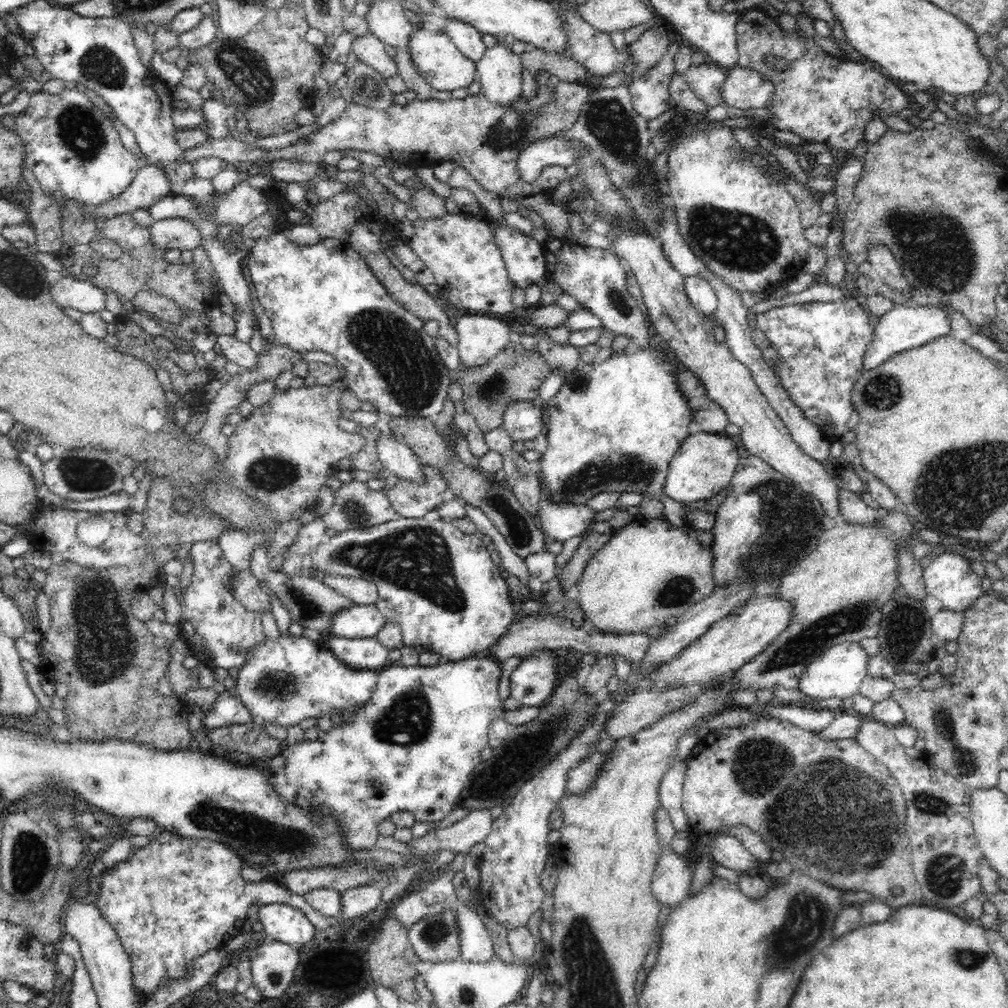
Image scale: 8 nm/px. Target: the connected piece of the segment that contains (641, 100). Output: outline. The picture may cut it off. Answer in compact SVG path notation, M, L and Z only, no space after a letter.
M674 38L674 44L667 48L662 60L654 68L646 70L644 76L628 81L628 89L630 89L630 95L632 95L634 110L648 121L662 116L666 110L674 106L669 95L669 84L674 74L674 56L676 56L679 48L680 46L676 44L676 39Z

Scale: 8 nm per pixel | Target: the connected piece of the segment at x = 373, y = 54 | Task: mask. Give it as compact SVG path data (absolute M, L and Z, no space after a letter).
M372 34L356 37L351 44L354 56L373 68L378 74L389 78L396 76L397 63L386 53L384 43Z

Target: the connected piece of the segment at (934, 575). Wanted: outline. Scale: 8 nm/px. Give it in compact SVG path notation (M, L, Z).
M944 551L935 558L928 558L923 562L923 581L927 594L935 596L943 606L943 609L963 613L974 606L978 598L986 594L982 591L980 575L972 571L970 563L965 557L956 553Z

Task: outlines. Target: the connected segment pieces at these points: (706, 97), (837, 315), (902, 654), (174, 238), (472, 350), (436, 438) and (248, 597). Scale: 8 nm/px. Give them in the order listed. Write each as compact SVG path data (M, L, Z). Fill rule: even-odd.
M706 61L690 66L683 75L694 94L709 108L724 104L721 90L727 74L722 67Z
M844 297L834 302L807 302L772 308L757 314L753 327L759 328L770 341L770 346L778 353L777 373L782 389L788 393L790 401L800 407L806 420L816 425L830 440L839 438L849 430L855 430L859 423L858 411L852 404L852 392L856 381L864 374L864 356L872 343L875 326L870 323L870 315L862 306L861 298Z
M898 587L892 600L882 606L881 614L883 616L877 636L880 644L878 655L893 664L896 673L909 672L922 680L925 676L938 672L938 665L947 652L944 649L944 643L934 634L931 617L926 612L923 602L913 600L904 589Z
M166 218L149 226L151 243L162 250L194 250L202 245L198 227L186 218Z
M463 312L456 319L459 358L466 368L487 365L510 343L510 327L503 319L486 314Z
M392 417L388 422L391 432L398 438L404 439L424 466L436 467L446 478L446 483L450 483L449 488L453 490L458 500L463 500L470 506L479 508L482 498L485 497L492 480L477 470L469 468L458 455L454 455L446 446L446 441L442 440L442 435L434 426L431 419L424 417Z
M234 571L231 591L232 596L248 611L262 614L264 610L272 610L272 607L269 601L270 595L260 589L258 581L250 571Z

